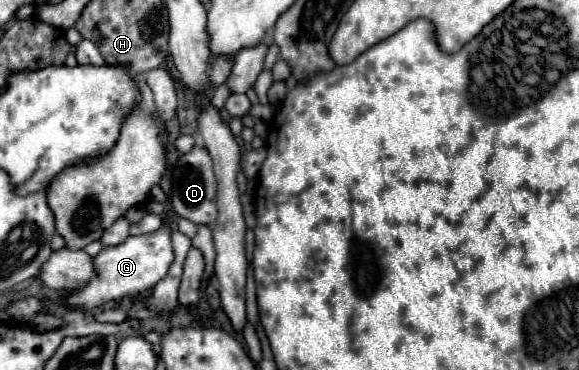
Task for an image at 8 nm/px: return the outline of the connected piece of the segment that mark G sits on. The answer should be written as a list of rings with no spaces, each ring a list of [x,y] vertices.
[[[167,223],[155,233],[129,237],[125,243],[117,247],[105,247],[95,257],[95,267],[99,271],[99,277],[89,281],[89,285],[85,285],[83,289],[77,289],[69,297],[65,297],[65,303],[71,307],[93,309],[107,301],[119,301],[127,293],[141,293],[159,283],[167,275],[173,259],[175,255],[171,253],[171,227]]]

